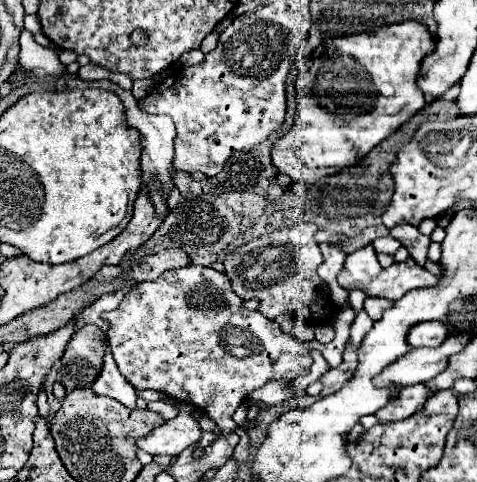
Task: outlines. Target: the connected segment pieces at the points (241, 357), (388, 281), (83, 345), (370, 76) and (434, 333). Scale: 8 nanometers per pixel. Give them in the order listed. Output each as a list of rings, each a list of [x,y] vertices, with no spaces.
[[[187,265],[169,269],[151,283],[139,283],[121,299],[119,307],[107,311],[103,319],[109,321],[109,347],[117,367],[137,391],[155,389],[191,403],[213,419],[223,435],[237,429],[231,415],[253,389],[263,387],[271,379],[295,381],[305,375],[313,363],[309,351],[295,339],[295,335],[285,335],[277,321],[265,319],[259,311],[245,311],[243,301],[231,291],[229,279],[213,267]]]
[[[411,257],[403,263],[393,263],[391,267],[383,269],[371,283],[363,285],[363,291],[369,297],[385,297],[385,299],[399,299],[405,291],[417,287],[433,287],[437,283],[437,275],[429,273],[427,269],[419,267]]]
[[[85,325],[73,333],[61,363],[61,383],[67,391],[91,387],[103,367],[105,333],[97,325]]]
[[[401,21],[387,27],[379,27],[371,33],[355,33],[335,37],[329,51],[317,57],[307,81],[301,81],[301,73],[295,79],[297,109],[295,121],[289,131],[279,137],[271,147],[271,161],[279,173],[289,175],[293,181],[315,183],[337,169],[351,167],[361,161],[377,143],[395,133],[405,121],[409,121],[419,109],[425,107],[425,97],[417,89],[417,75],[421,59],[433,51],[433,37],[429,29],[419,21]]]
[[[423,321],[409,329],[407,341],[411,347],[439,347],[447,337],[447,325],[441,321]]]

